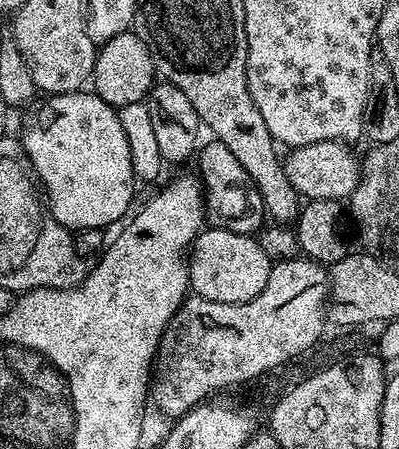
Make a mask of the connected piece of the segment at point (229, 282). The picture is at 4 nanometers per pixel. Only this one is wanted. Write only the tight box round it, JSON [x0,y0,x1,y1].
[188,229,271,302]

